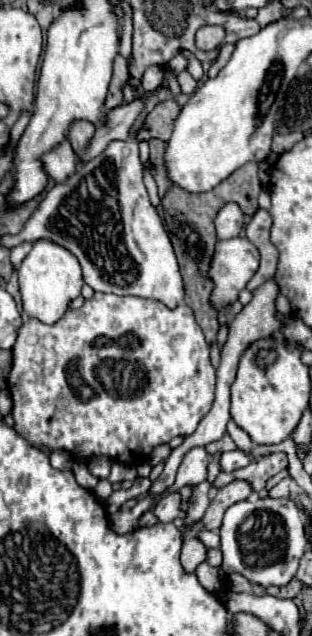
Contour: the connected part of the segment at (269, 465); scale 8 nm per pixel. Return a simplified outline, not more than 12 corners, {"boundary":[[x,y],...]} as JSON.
{"boundary":[[272,453],[250,461],[242,469],[220,471],[212,485],[216,489],[236,479],[250,483],[254,493],[268,479],[288,467],[284,453]]}

